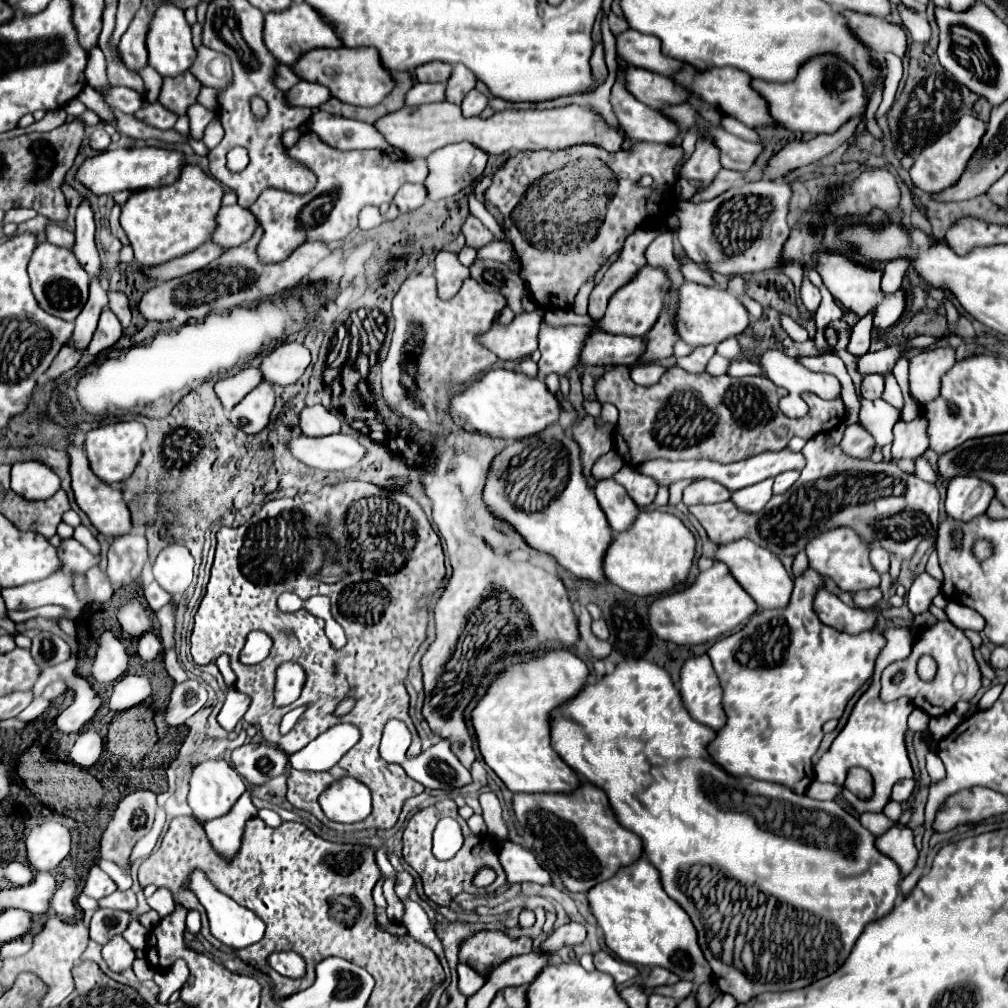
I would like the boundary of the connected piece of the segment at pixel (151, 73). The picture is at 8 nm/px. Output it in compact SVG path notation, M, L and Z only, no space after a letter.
M148 65L144 67L144 73L140 73L140 77L144 79L144 87L146 87L146 101L148 103L156 103L160 89L162 89L162 77Z

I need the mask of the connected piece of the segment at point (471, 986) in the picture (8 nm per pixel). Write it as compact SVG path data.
M468 973L468 975L462 975L460 977L460 991L466 995L466 997L472 997L482 985L484 985L484 977L482 975L476 975L476 973Z

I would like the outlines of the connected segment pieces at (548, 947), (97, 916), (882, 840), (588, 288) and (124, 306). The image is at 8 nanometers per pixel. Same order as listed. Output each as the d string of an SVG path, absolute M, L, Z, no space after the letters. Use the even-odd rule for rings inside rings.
M568 923L568 925L562 925L558 927L542 945L540 949L542 951L548 951L548 953L556 953L558 949L562 947L572 947L572 945L578 945L586 939L586 927L582 923Z
M98 909L90 921L90 939L106 945L108 939L122 933L130 923L130 913L116 909Z
M896 825L884 835L878 837L878 849L888 855L902 871L902 875L910 875L918 863L918 849L914 845L912 831L906 825Z
M588 282L583 285L575 297L572 309L578 314L587 314L588 298L594 288L594 282Z
M110 291L108 293L108 307L116 313L116 317L120 319L120 323L124 327L128 327L130 323L130 307L128 307L128 297L124 293L118 293L118 291Z

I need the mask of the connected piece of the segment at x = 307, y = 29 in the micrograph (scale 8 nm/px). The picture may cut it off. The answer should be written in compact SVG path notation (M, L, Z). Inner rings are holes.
M308 3L302 5L292 5L282 13L266 13L264 15L264 43L284 65L294 67L300 59L300 55L316 49L316 47L340 47L344 45L340 41L340 35L334 31L334 27L324 21L324 17L312 9Z

